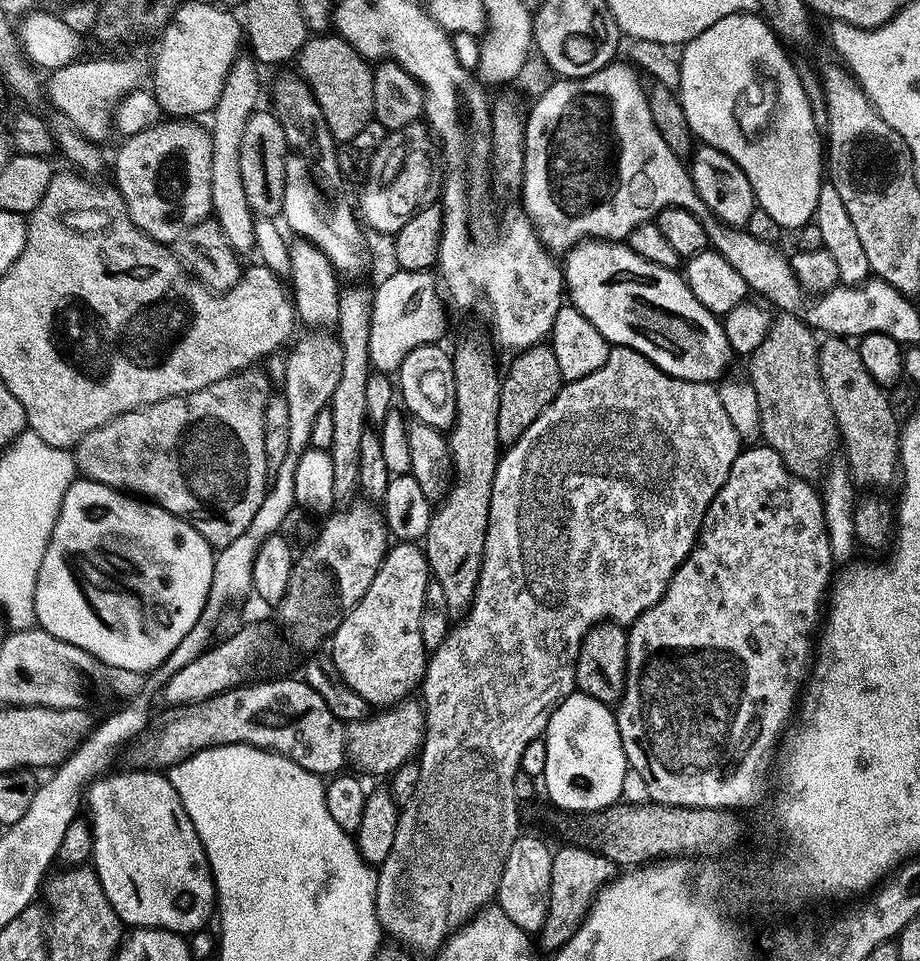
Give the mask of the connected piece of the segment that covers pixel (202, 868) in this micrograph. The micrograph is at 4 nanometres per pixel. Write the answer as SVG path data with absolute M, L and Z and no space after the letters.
M118 771L93 779L86 788L86 816L92 829L90 864L96 869L106 898L110 898L120 923L133 929L165 928L181 934L201 931L218 908L216 883L206 850L198 838L198 830L194 830L194 822L190 822L190 814L186 814L186 806L182 806L182 798L178 798L163 771Z

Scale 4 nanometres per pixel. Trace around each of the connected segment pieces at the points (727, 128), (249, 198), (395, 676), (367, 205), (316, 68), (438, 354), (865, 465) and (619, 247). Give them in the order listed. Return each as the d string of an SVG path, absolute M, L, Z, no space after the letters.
M739 12L714 22L714 26L710 26L710 30L702 30L702 34L698 34L698 38L689 40L687 44L683 45L682 49L683 52L680 58L681 86L678 91L678 99L680 108L686 114L686 122L690 122L693 137L701 145L722 150L722 154L729 156L744 171L756 195L758 207L766 210L766 214L770 214L770 218L774 218L774 222L778 222L781 230L788 230L788 228L797 230L809 223L816 215L822 173L826 168L825 161L822 159L822 136L821 133L820 136L816 133L816 116L812 113L812 104L808 101L808 92L804 89L804 84L800 81L800 76L796 73L791 58L787 56L789 53L786 51L780 37L772 31L763 15Z
M257 110L250 118L250 122L246 122L238 154L238 166L242 170L242 186L246 189L246 202L257 217L276 218L281 215L286 190L288 154L286 133L275 112Z
M416 542L393 543L366 594L344 613L331 633L330 655L338 674L370 706L391 708L421 687L429 657L422 640L422 612L429 581L423 547Z
M425 121L391 129L369 157L368 176L356 210L371 230L394 236L421 208L431 207L441 195L442 176L434 166L434 138Z
M335 34L313 35L298 53L299 75L307 81L318 106L325 116L326 126L336 142L350 142L374 120L374 68L358 55L342 37Z
M439 343L423 344L401 362L398 369L398 396L404 399L403 407L417 421L428 424L432 428L439 430L451 429L456 420L456 388L454 366L452 365L453 357L446 349L440 348Z
M825 335L818 344L818 370L824 379L826 398L830 398L830 408L834 411L852 481L860 488L882 490L880 488L890 485L898 472L900 422L890 408L887 391L864 368L857 347L849 344L845 337Z
M582 240L566 259L562 267L567 299L594 322L609 345L638 350L666 374L690 382L716 382L727 373L730 349L722 323L694 298L677 269L654 266L638 258L627 243L614 240Z

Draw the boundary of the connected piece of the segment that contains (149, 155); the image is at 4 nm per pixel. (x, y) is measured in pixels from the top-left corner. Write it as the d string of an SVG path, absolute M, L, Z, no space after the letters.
M166 118L159 120L147 127L146 130L139 131L134 135L125 137L120 143L121 146L116 154L116 180L114 186L122 194L122 198L128 207L130 218L138 230L142 230L146 236L154 238L160 244L171 245L184 231L190 230L196 223L202 223L209 219L212 211L212 194L210 188L210 170L212 166L212 133L207 127L200 128L200 122L192 118Z

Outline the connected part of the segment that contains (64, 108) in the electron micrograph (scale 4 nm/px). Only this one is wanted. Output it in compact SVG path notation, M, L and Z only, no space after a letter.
M100 58L98 60L75 60L64 67L53 69L49 73L49 80L45 81L44 94L46 100L54 106L52 107L57 113L60 113L69 120L71 125L77 129L83 137L88 138L91 142L100 144L106 139L109 132L112 132L113 114L122 97L128 92L135 91L144 76L146 76L146 64L138 58Z

